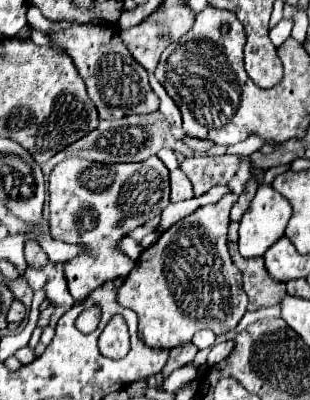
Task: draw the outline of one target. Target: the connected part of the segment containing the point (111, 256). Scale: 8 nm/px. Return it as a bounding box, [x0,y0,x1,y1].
[49,157,169,301]

